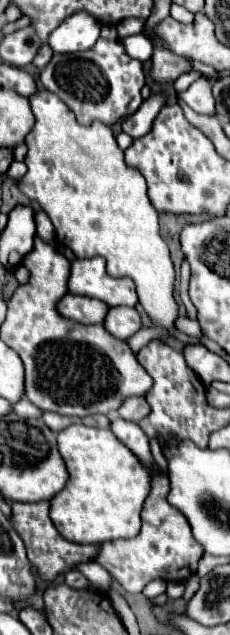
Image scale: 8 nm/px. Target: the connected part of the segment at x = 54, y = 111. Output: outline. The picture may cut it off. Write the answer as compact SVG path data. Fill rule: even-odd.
M39 89L35 97L29 99L33 115L35 115L35 127L25 137L27 153L39 151L43 155L25 155L27 173L23 179L17 181L17 189L23 191L31 201L37 201L41 209L49 215L49 219L55 225L57 241L63 247L69 247L79 259L91 259L91 257L105 257L109 269L107 273L111 277L131 277L137 287L139 301L143 309L153 319L153 329L141 329L131 339L127 339L127 345L133 353L137 353L143 345L147 345L153 339L159 339L163 333L169 335L169 329L173 329L173 321L177 317L177 303L173 299L173 263L169 257L169 247L159 235L159 223L157 223L157 211L151 205L147 197L147 185L143 175L125 163L125 155L119 149L113 131L95 121L91 125L77 123L75 115L71 115L71 109L65 107L59 97L51 95L51 91Z

